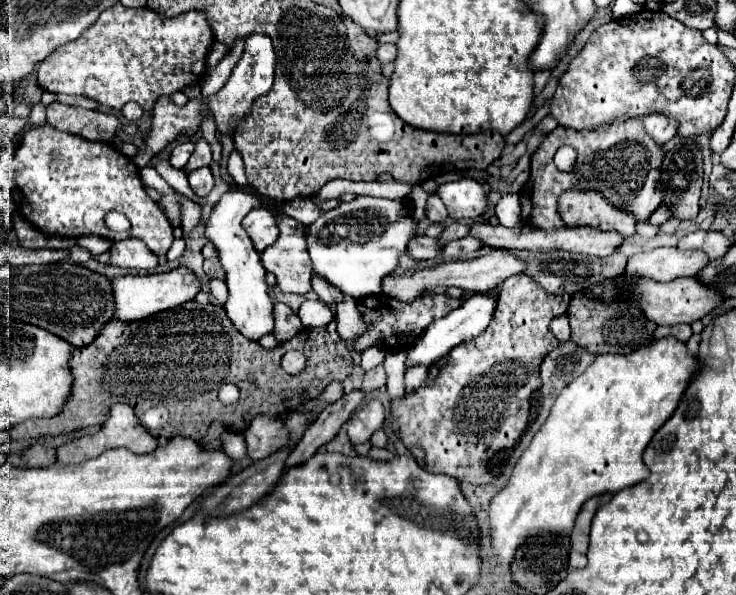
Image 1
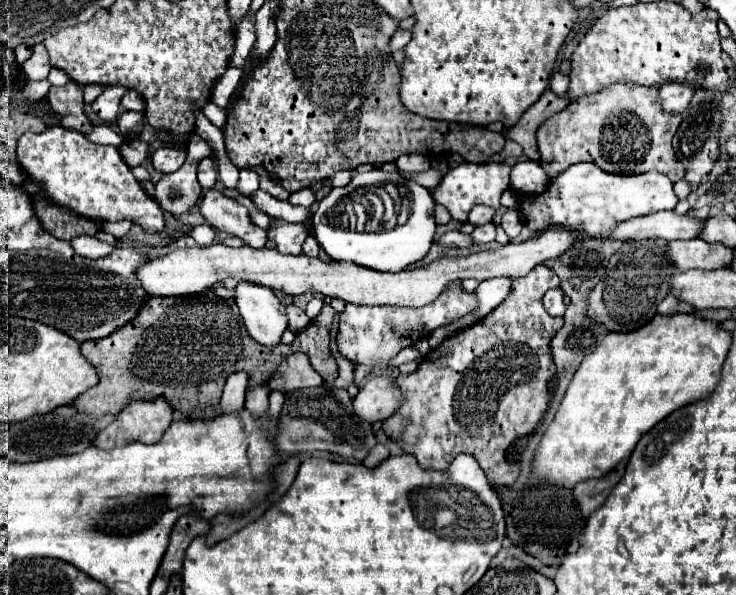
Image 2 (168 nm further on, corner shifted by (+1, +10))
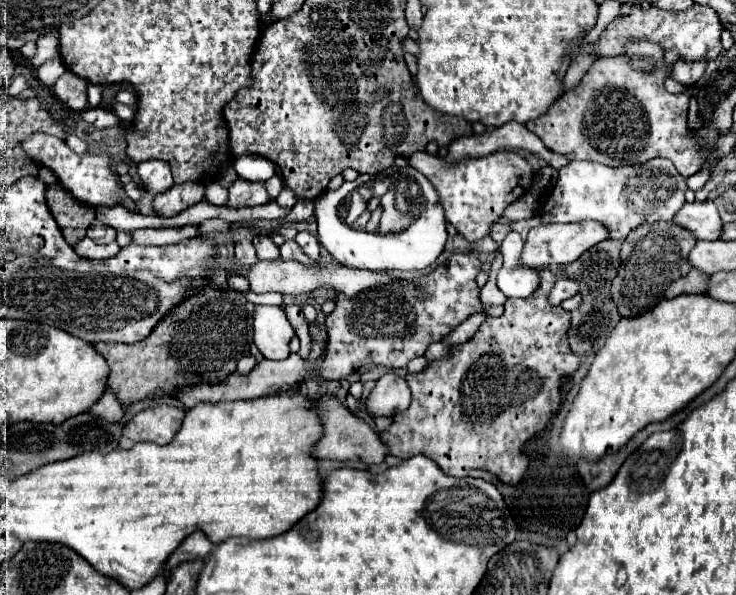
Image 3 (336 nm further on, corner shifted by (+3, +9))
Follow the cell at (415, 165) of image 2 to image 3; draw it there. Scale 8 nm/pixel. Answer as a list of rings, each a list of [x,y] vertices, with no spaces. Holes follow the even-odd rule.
[[[507,150],[493,152],[477,160],[461,160],[455,164],[447,164],[443,158],[421,151],[409,156],[409,164],[433,182],[433,186],[439,190],[447,220],[469,242],[485,238],[491,226],[503,216],[505,208],[531,190],[531,182],[535,176],[535,170],[523,156]]]

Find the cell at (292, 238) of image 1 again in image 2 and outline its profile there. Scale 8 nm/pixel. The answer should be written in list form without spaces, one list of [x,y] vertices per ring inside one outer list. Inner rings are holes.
[[[271,217],[271,227],[267,233],[269,239],[277,245],[277,251],[289,255],[301,255],[303,241],[309,237],[309,231],[303,223],[287,223],[275,217]]]

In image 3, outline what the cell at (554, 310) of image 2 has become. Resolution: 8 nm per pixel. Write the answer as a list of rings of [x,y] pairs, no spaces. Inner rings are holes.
[[[559,278],[551,290],[551,296],[549,296],[549,302],[551,304],[561,304],[563,300],[575,296],[579,292],[579,284],[575,280],[569,280],[569,278]]]

